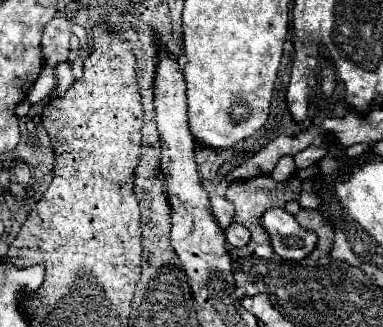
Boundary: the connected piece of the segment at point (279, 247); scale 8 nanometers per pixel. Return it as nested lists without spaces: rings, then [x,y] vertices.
[[[281,207],[265,211],[261,221],[263,229],[269,233],[273,251],[283,259],[299,261],[307,257],[317,243],[317,235],[313,231],[303,229],[295,221],[295,217]]]

